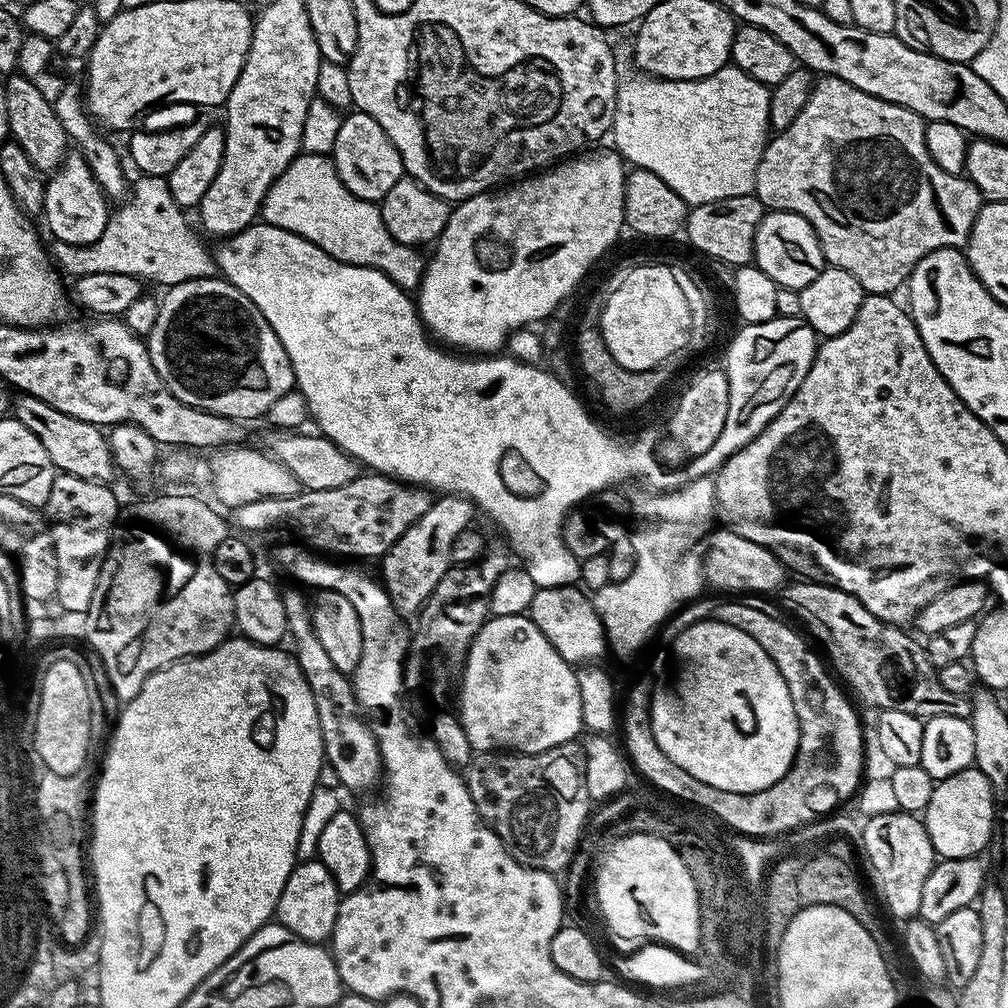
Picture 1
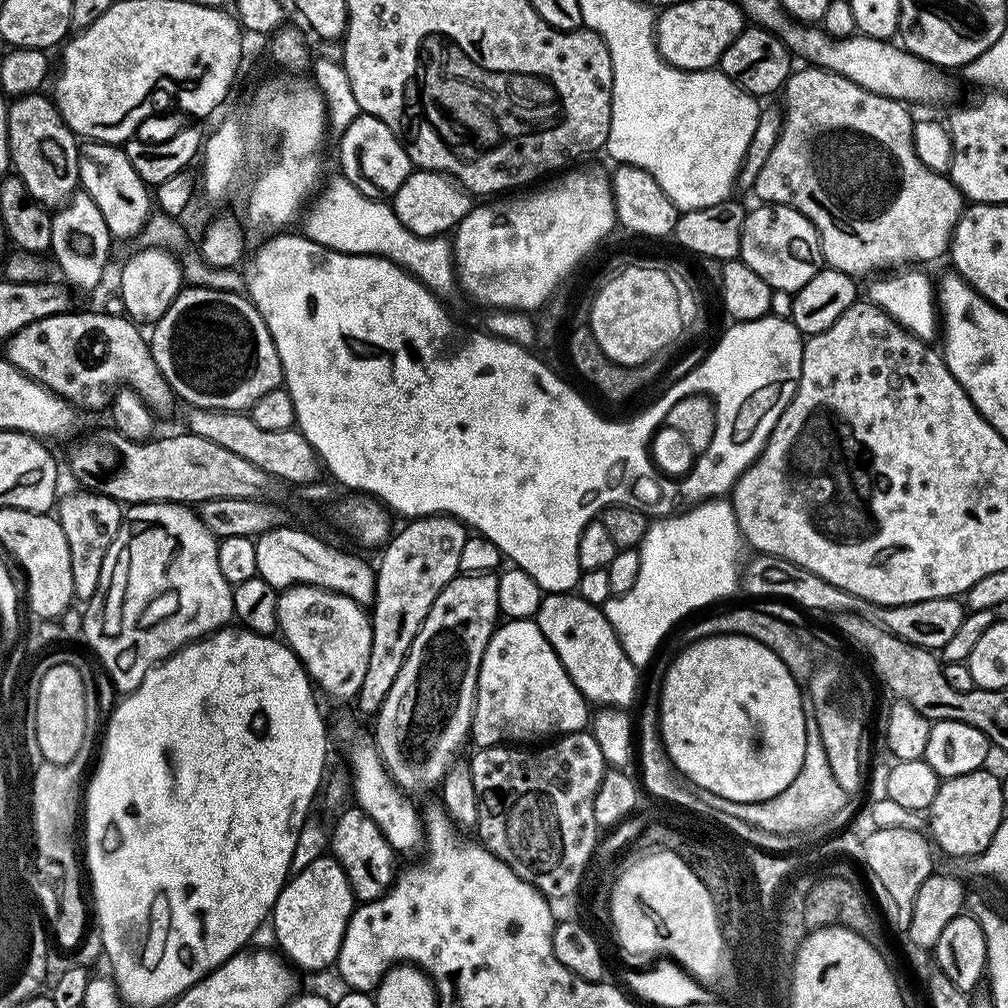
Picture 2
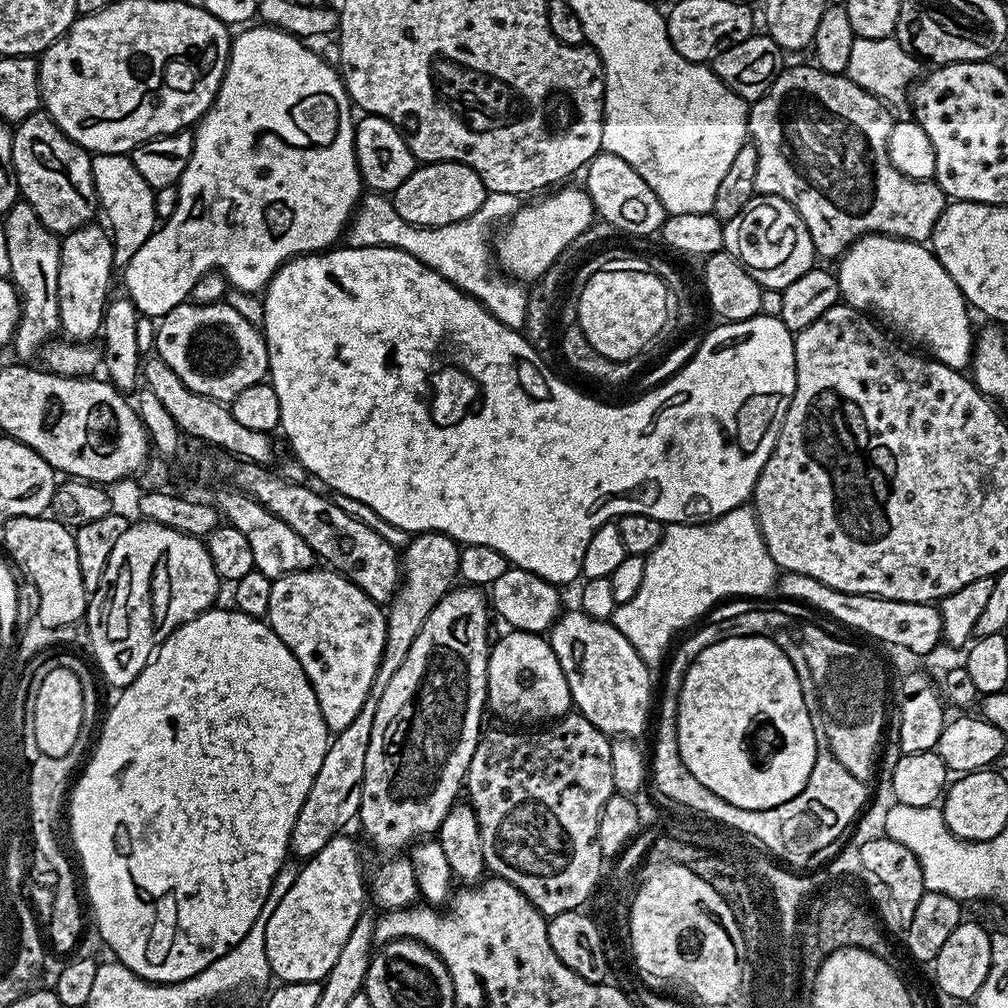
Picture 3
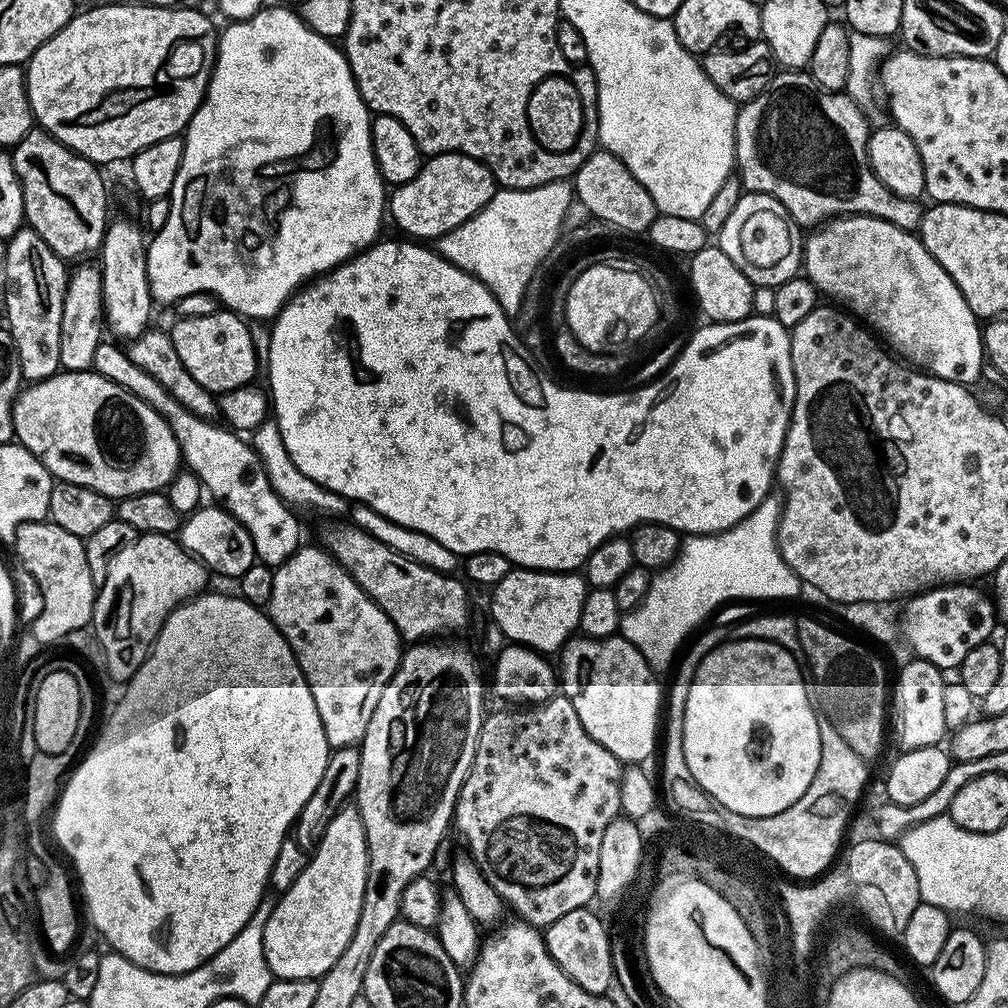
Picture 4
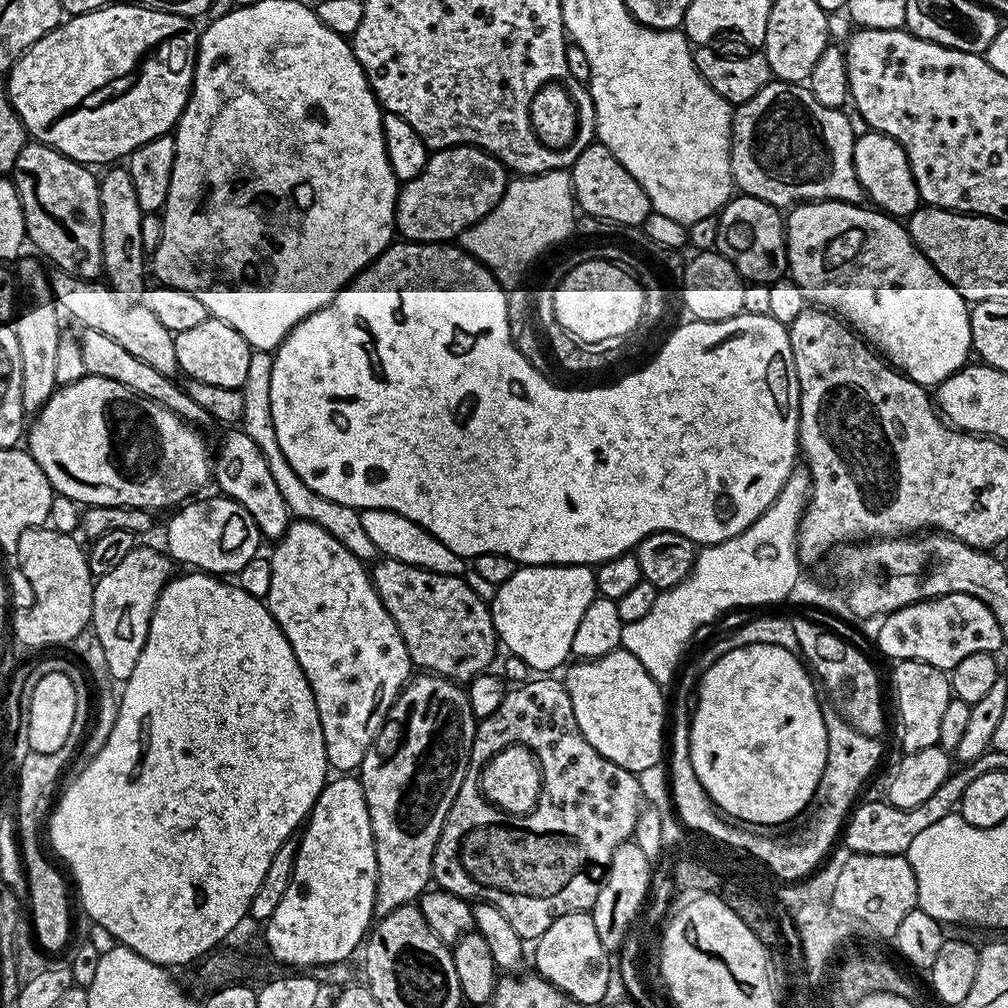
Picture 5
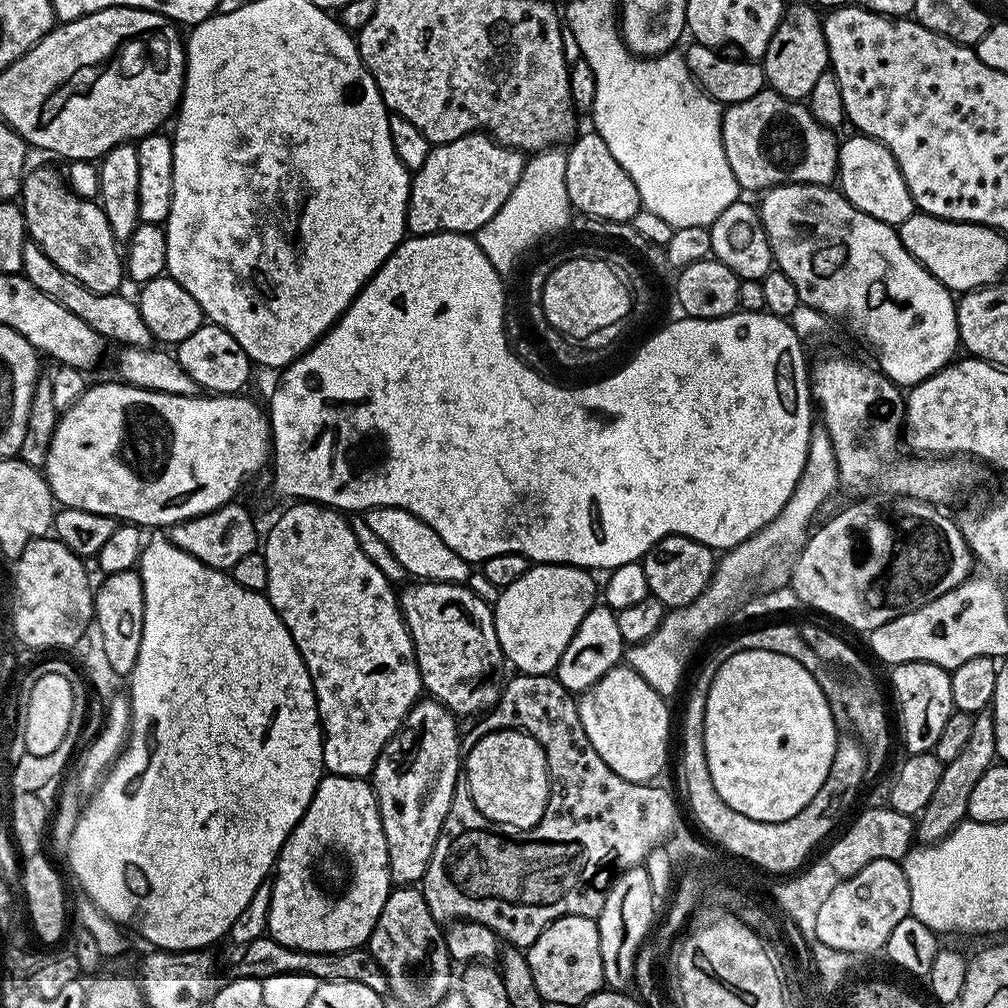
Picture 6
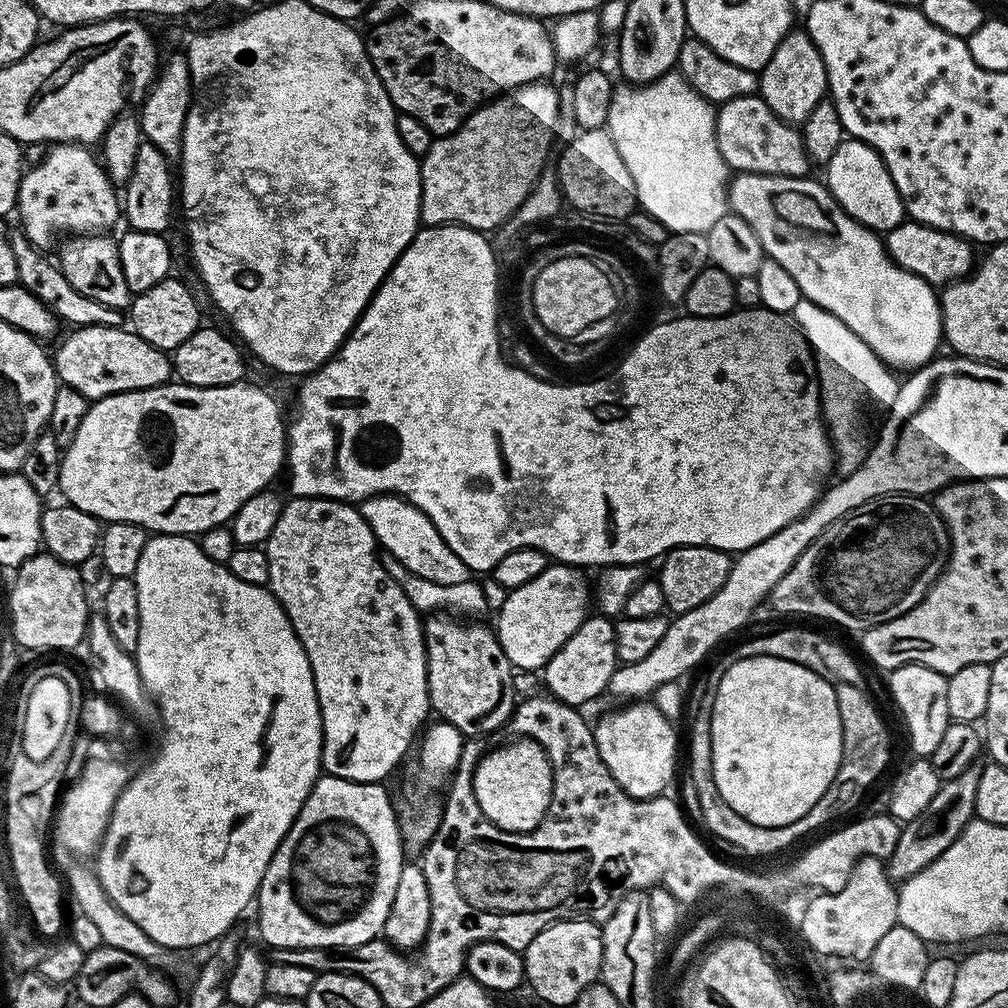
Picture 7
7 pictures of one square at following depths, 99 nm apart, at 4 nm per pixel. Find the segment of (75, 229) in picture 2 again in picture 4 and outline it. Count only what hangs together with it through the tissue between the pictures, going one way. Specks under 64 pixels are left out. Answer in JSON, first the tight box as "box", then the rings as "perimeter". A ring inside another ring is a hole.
{"box":[58,262,106,372],"perimeter":[[[80,262],[71,269],[66,286],[62,310],[62,338],[58,349],[60,366],[65,372],[89,371],[94,362],[94,354],[98,354],[98,346],[106,336],[100,269],[95,263],[88,263],[92,262]]]}

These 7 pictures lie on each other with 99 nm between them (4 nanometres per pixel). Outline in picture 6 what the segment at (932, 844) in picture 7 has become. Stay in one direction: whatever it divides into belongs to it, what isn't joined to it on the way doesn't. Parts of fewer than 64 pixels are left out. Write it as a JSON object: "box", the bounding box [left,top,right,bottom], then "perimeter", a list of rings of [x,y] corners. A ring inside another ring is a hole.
{"box":[914,711,997,845],"perimeter":[[[991,711],[975,713],[970,726],[970,738],[966,738],[966,746],[962,746],[962,751],[959,752],[958,758],[954,758],[954,762],[944,765],[942,778],[938,778],[938,787],[934,789],[930,802],[926,802],[924,809],[918,813],[914,836],[921,845],[935,844],[937,840],[949,836],[964,821],[970,806],[970,793],[974,790],[978,778],[982,778],[982,774],[986,774],[988,767],[997,763],[997,760],[994,718]]]}

